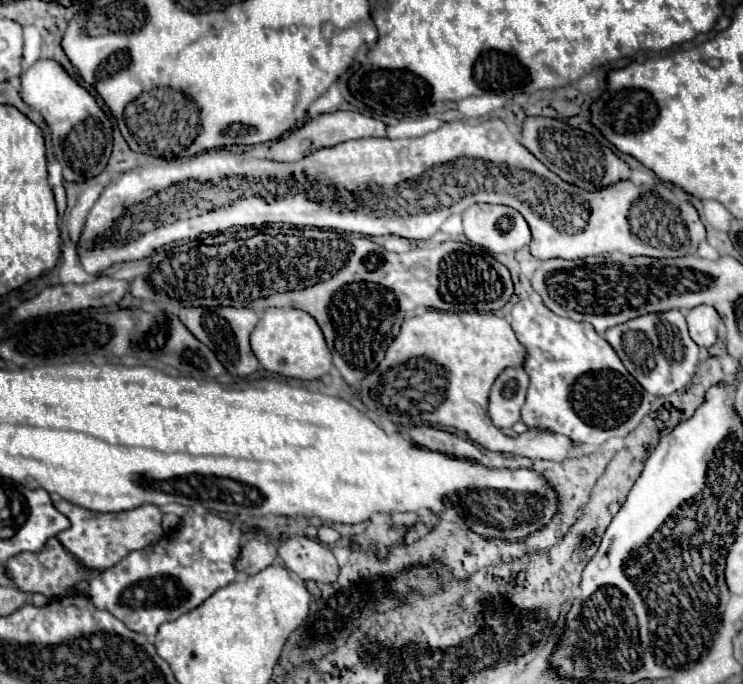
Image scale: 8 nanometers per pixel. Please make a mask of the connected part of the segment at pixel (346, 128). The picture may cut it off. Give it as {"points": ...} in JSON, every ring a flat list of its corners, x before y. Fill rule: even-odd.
{"points":[[333,112,333,114,319,114,315,118,309,118,303,126,291,130,283,138,275,140,269,146,267,158,271,160,281,160,281,162,295,162,311,154,313,150,321,146,335,146,339,142,351,140,351,138,367,138,367,136,385,136,385,124,373,118,367,118,359,112]]}

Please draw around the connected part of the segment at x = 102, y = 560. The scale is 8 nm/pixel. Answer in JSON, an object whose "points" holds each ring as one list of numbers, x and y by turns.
{"points":[[53,494,53,504,55,508,65,514,71,522,71,528,63,530,57,534,61,540,63,548,85,568,91,572,105,572,107,568,119,564,129,552,147,548,155,544,159,538,163,538,163,528,161,528,161,512,155,504,143,504,139,508,127,510,127,512,117,512,117,514,99,514,91,512,87,508,75,506,57,494]]}

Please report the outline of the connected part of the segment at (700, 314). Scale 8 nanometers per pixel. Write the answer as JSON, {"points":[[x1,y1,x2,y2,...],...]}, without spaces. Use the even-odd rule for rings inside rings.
{"points":[[695,306,687,312,687,326,689,334,695,340,697,346,713,346,717,340,717,324,719,324,719,314,711,306]]}

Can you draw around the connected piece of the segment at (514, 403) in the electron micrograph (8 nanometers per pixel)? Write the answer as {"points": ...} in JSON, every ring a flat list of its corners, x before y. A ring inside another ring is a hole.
{"points":[[523,368,503,370,489,394,489,418,497,428,511,428,521,420,521,406,525,402,525,392,529,386,529,376]]}

